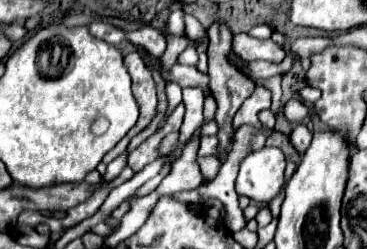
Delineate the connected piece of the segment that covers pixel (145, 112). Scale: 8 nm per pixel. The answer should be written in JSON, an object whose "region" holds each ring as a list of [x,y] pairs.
{"region":[[[132,51],[132,53],[128,53],[128,55],[124,57],[124,65],[126,65],[130,77],[132,77],[132,93],[134,93],[134,99],[136,99],[136,103],[138,103],[138,107],[140,107],[140,119],[138,119],[138,123],[126,133],[126,137],[120,139],[120,145],[116,145],[116,149],[112,149],[112,151],[108,151],[108,153],[104,155],[104,163],[114,161],[114,159],[128,147],[130,139],[132,139],[134,135],[138,135],[138,133],[152,121],[152,117],[156,115],[156,103],[158,103],[156,85],[154,85],[152,73],[150,73],[148,67],[144,65],[142,57],[140,57],[136,51]]]}

